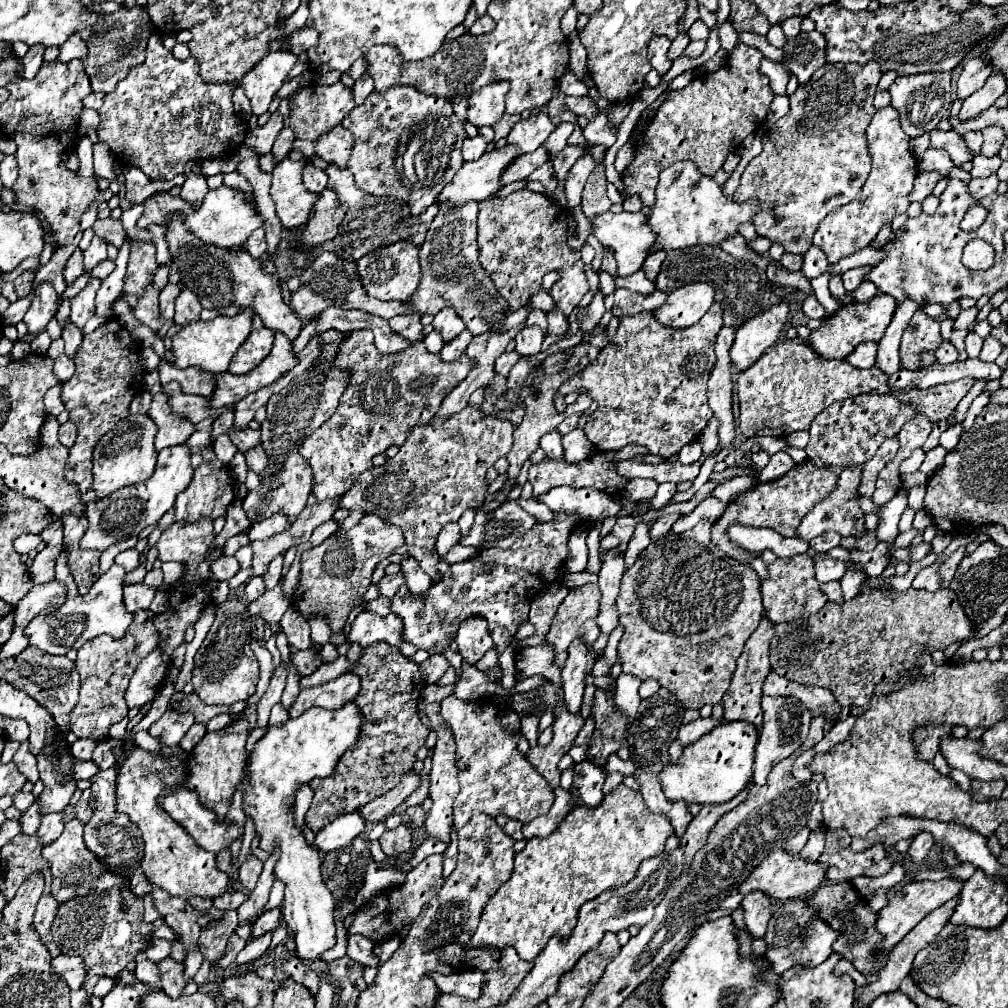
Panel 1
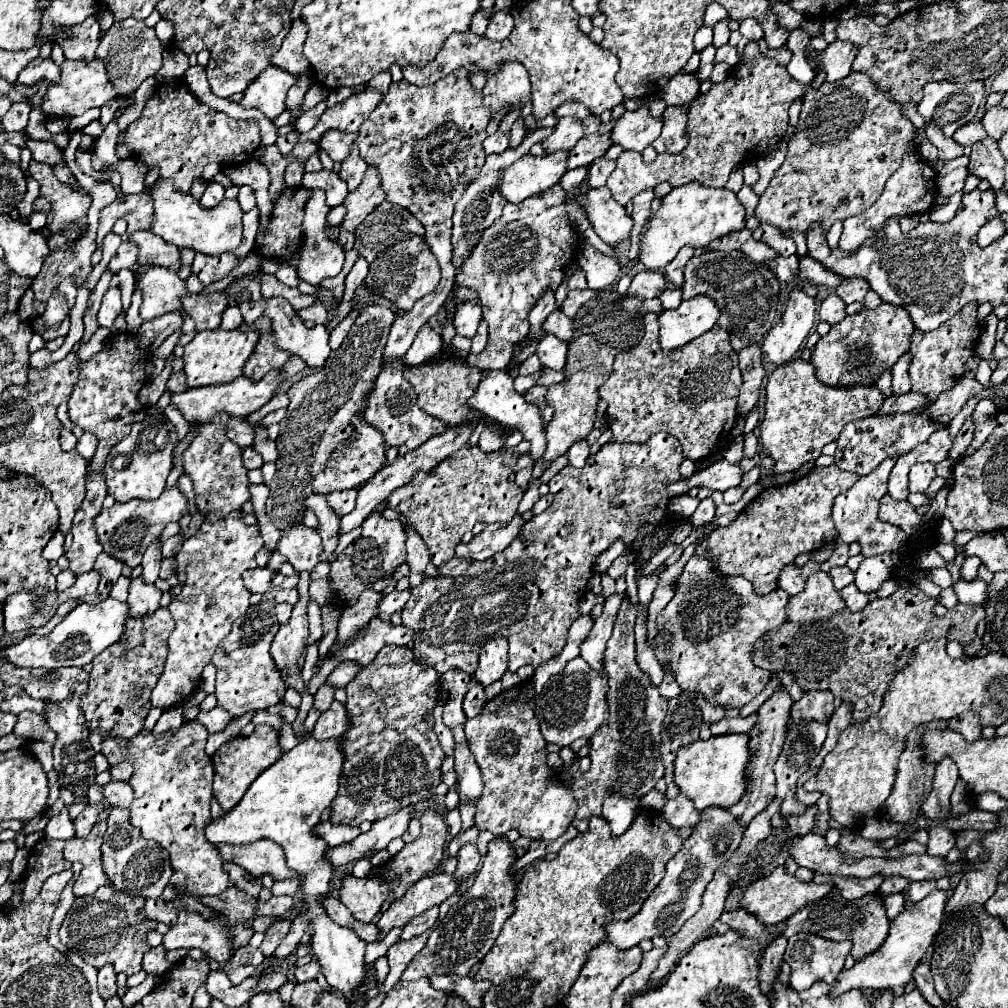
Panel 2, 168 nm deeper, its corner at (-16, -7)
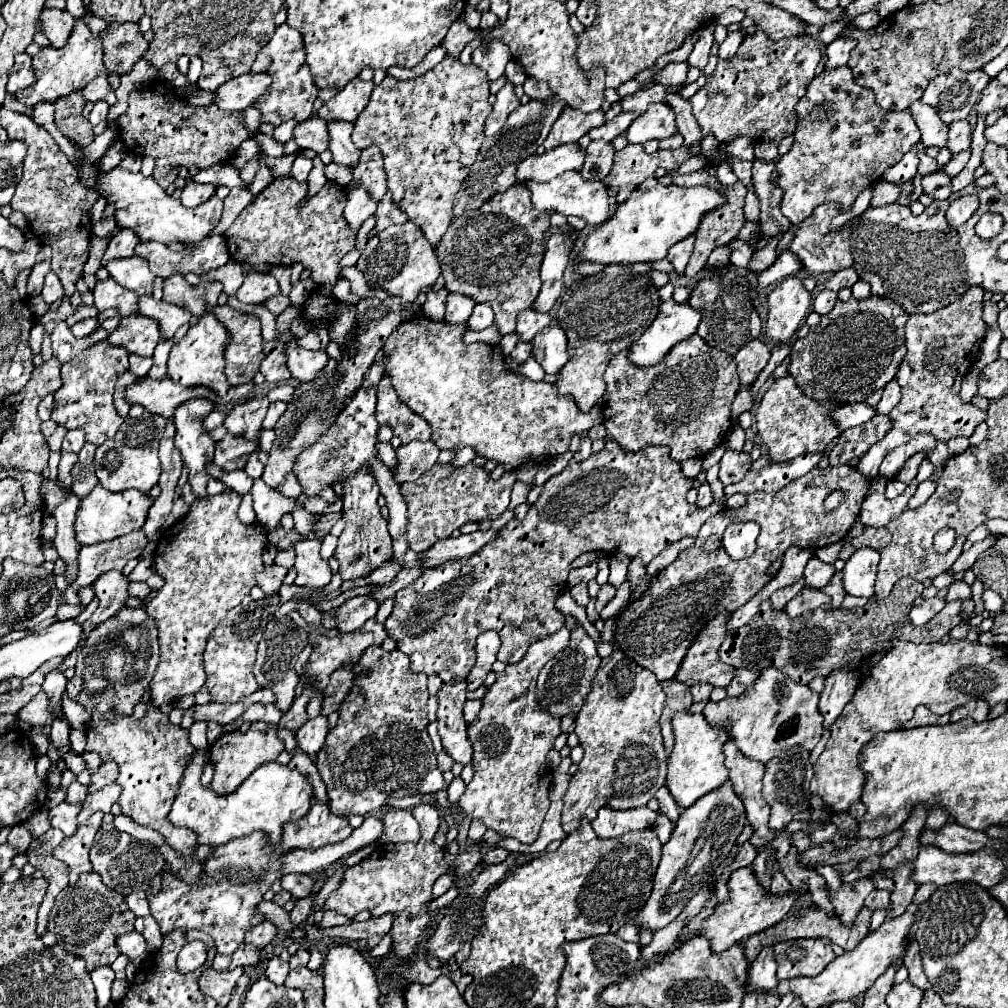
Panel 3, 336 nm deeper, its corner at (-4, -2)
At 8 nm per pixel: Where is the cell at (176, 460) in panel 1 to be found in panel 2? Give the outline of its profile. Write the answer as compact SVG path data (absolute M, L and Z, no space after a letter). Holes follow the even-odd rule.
M174 487L174 489L164 491L154 501L132 499L128 503L114 503L110 509L102 509L102 513L94 519L94 529L106 553L114 555L116 559L120 559L122 563L130 567L136 567L142 563L142 557L144 557L142 553L146 551L148 543L156 539L156 535L160 535L168 523L180 521L184 513L188 513L188 501L178 491L178 487Z

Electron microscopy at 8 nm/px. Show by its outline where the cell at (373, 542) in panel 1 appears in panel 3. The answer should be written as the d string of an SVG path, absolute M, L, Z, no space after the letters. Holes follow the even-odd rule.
M360 468L356 474L352 474L346 482L344 482L344 520L346 520L346 528L338 538L338 546L334 550L334 558L340 562L340 576L342 580L356 580L356 578L364 578L370 572L374 572L378 566L382 566L384 562L392 560L392 538L388 534L386 528L386 520L380 514L380 506L378 506L378 486L372 480L370 472L366 468Z

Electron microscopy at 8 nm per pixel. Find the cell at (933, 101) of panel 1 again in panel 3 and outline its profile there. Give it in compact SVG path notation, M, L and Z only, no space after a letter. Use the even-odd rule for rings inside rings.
M954 68L948 74L936 76L926 86L920 100L936 108L944 124L952 124L954 120L962 120L970 114L988 82L990 76L986 76L982 70L962 72Z

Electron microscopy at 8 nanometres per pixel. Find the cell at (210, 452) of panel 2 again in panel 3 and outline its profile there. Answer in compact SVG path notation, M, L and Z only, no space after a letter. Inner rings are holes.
M192 398L184 402L182 406L176 408L174 412L174 426L176 426L176 436L174 436L174 446L182 454L184 466L190 470L188 474L188 484L192 486L192 492L198 498L208 498L206 494L206 484L210 480L208 468L212 466L212 456L214 456L214 446L216 442L210 438L210 434L204 430L204 418L214 410L214 404L208 398Z

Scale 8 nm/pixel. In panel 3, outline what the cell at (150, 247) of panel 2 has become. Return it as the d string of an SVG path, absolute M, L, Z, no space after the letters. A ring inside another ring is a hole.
M212 234L198 242L196 246L186 246L180 252L172 252L166 244L160 242L140 242L134 250L136 256L142 256L154 268L154 274L160 278L170 278L174 274L202 274L206 270L218 268L228 262L224 236Z

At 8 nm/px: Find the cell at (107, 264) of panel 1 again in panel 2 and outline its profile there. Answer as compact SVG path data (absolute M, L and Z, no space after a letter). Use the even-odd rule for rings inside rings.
M120 271L118 273L120 277L120 289L122 289L122 305L124 305L124 313L128 311L130 307L130 297L134 293L134 273L132 271Z

